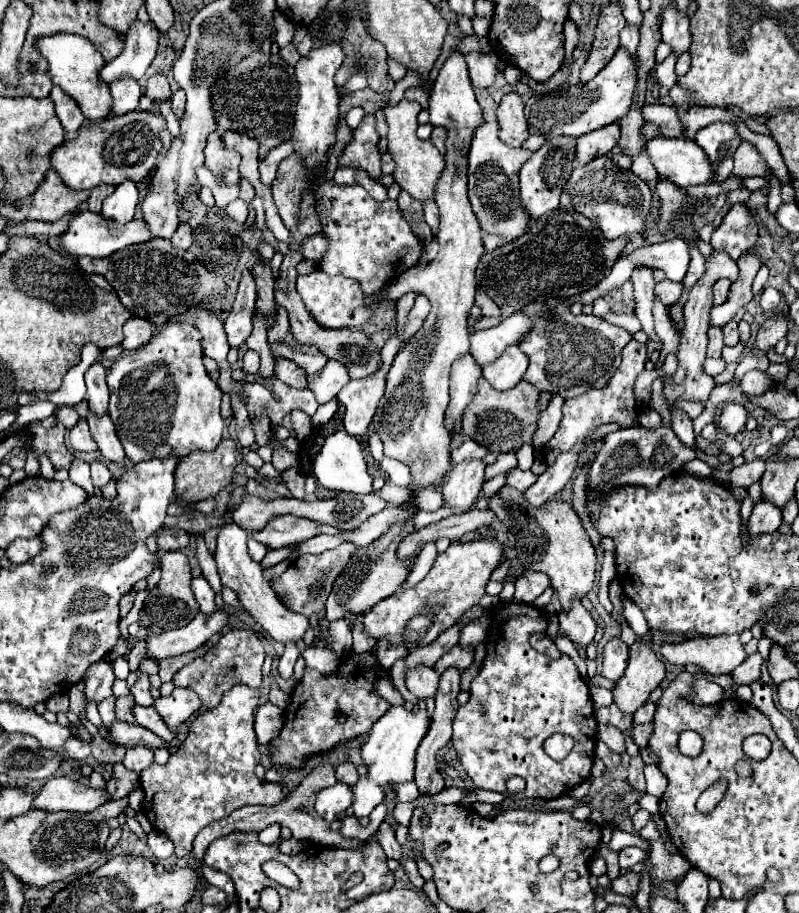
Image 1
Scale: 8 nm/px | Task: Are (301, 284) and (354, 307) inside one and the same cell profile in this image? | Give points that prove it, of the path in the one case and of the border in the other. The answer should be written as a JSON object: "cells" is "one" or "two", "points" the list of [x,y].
{"cells":"one","points":[[330,288]]}

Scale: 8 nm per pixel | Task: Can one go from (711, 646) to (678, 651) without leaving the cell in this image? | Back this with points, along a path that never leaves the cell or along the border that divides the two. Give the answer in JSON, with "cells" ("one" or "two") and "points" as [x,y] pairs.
{"cells":"one","points":[[695,655]]}

